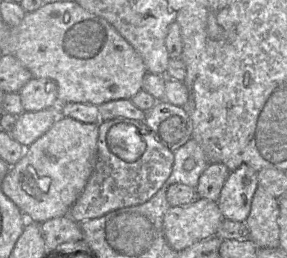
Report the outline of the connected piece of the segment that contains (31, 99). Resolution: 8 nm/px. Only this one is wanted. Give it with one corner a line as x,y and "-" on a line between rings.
31,78
18,93
24,111
40,111
58,106
57,84
51,79

